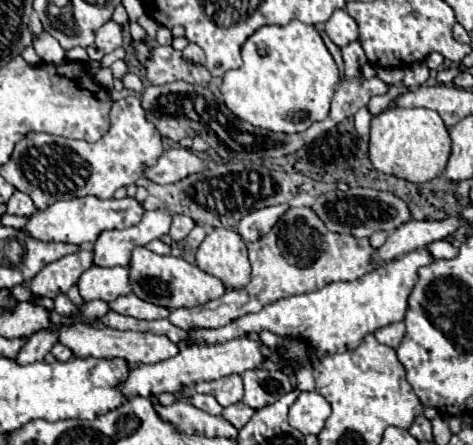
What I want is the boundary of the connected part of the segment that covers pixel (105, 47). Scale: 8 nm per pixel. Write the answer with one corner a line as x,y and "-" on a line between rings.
107,21
95,33
95,43
87,48
89,58
101,60
103,55
111,53
113,49
117,49
121,45
123,45
123,27
117,25
115,21

